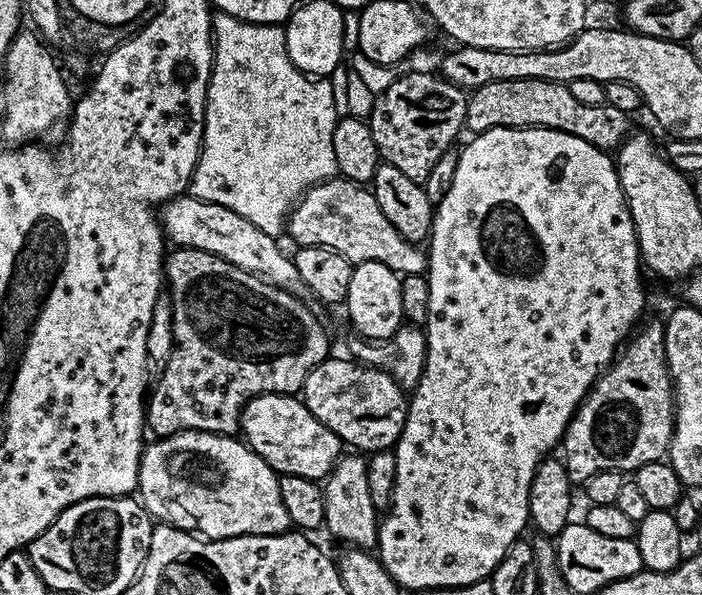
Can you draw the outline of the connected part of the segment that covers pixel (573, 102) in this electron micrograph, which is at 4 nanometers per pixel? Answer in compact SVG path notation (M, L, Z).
M522 78L486 82L486 86L471 89L464 128L472 134L491 128L549 128L574 134L574 138L582 138L596 148L616 150L630 135L628 120L629 113L614 110L609 104L578 102L568 84Z

